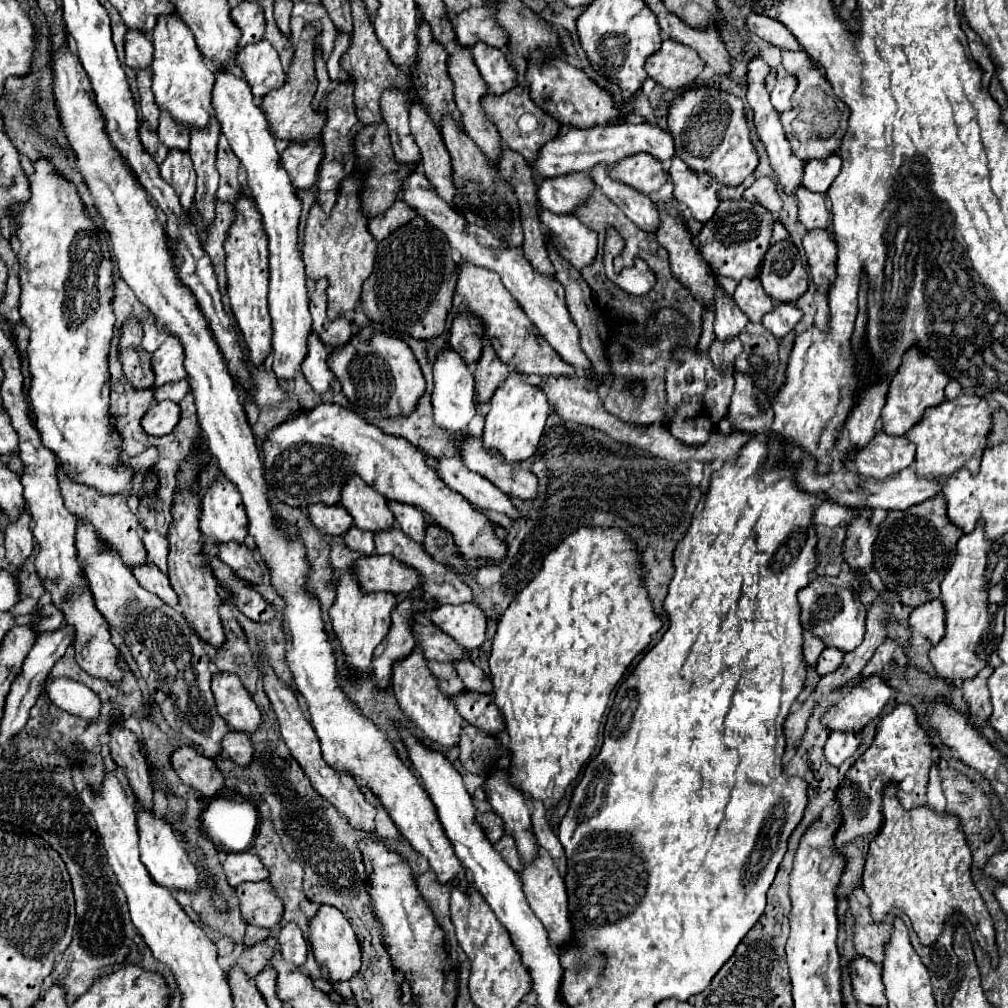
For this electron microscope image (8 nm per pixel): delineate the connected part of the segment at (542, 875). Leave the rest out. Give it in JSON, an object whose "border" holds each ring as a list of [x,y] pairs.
{"border":[[[538,852],[534,856],[534,860],[524,864],[520,878],[522,878],[526,900],[532,908],[532,912],[536,914],[536,918],[544,924],[550,942],[556,944],[558,948],[562,948],[572,936],[572,924],[570,924],[570,918],[568,918],[568,896],[566,896],[564,878],[560,876],[558,868],[554,866],[554,860],[550,858],[550,854]]]}

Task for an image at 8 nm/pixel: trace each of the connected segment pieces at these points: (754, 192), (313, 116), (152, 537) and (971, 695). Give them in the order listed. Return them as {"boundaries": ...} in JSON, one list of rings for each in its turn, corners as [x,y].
{"boundaries":[[[[758,178],[746,192],[744,198],[748,202],[756,202],[762,204],[766,210],[770,210],[774,216],[780,212],[782,208],[782,198],[778,192],[778,184],[774,178]]],[[[314,24],[304,26],[302,36],[296,44],[292,66],[290,66],[290,72],[288,72],[288,78],[286,78],[284,86],[262,98],[262,106],[268,112],[266,118],[272,124],[272,134],[280,140],[282,138],[310,140],[310,138],[314,138],[316,134],[322,132],[322,126],[326,122],[326,112],[316,110],[312,106],[312,98],[314,98],[316,86],[318,86],[318,78],[316,78],[316,70],[314,70],[314,50],[316,50],[318,36],[320,36],[320,30]]],[[[144,532],[142,542],[148,550],[148,560],[154,562],[162,572],[166,572],[168,570],[166,556],[168,556],[168,550],[170,550],[170,544],[168,544],[166,536],[160,536],[156,532]]],[[[986,666],[984,670],[980,670],[974,678],[970,678],[970,682],[962,684],[962,692],[966,702],[970,704],[970,712],[978,722],[984,722],[990,716],[990,692],[986,686],[986,680],[992,674],[992,666]]]]}

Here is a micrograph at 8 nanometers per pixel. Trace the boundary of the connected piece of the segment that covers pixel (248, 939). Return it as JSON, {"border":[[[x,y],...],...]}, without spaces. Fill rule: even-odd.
{"border":[[[248,926],[246,936],[244,936],[244,944],[246,946],[254,946],[256,942],[262,942],[262,940],[268,940],[268,938],[270,938],[270,930],[256,928],[256,926]]]}

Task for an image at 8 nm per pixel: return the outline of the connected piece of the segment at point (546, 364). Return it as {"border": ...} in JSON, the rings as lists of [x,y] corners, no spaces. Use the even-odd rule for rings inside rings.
{"border":[[[464,262],[458,266],[458,286],[456,290],[462,294],[464,304],[472,314],[476,314],[482,324],[486,326],[484,340],[490,340],[496,354],[502,362],[514,364],[514,368],[522,374],[538,374],[538,376],[570,376],[574,374],[574,368],[568,362],[562,362],[558,358],[558,352],[550,348],[546,338],[542,338],[536,330],[536,326],[526,318],[524,310],[514,302],[514,296],[502,286],[502,280],[492,270],[474,266],[470,262]]]}

